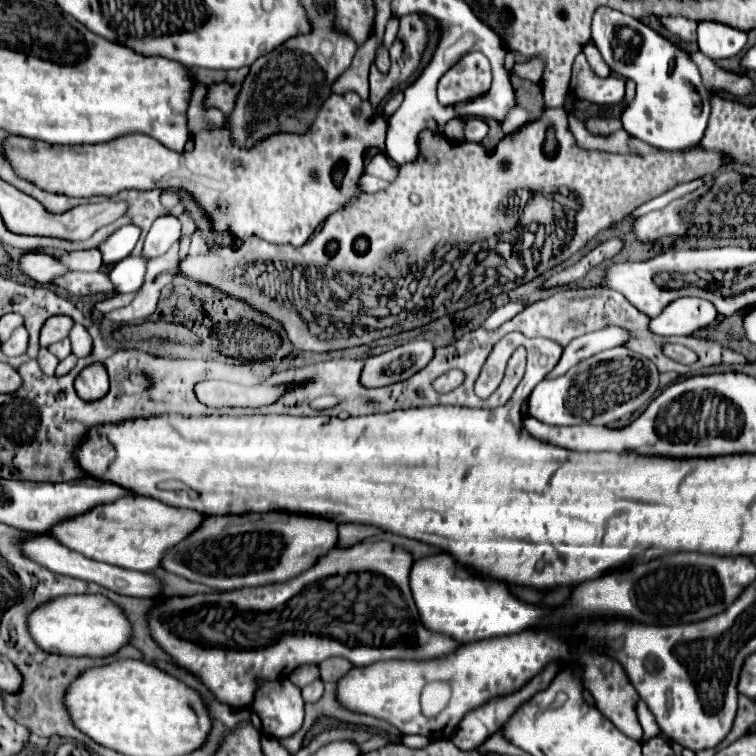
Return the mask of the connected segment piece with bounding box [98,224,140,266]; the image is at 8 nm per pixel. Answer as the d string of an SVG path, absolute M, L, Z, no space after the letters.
M134 224L118 228L114 234L110 234L106 240L102 240L102 244L98 246L98 250L102 252L102 262L106 266L110 266L110 264L116 264L116 262L128 258L136 246L138 236L140 236L140 230Z

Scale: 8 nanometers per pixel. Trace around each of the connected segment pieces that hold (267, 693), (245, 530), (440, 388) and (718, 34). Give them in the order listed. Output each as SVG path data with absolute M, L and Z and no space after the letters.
M288 680L278 684L260 684L252 704L252 724L260 732L284 740L294 736L304 722L304 700L300 690Z
M288 512L240 514L240 516L206 516L202 524L182 542L166 550L162 568L190 582L214 590L238 590L286 582L304 572L316 558L324 556L338 540L332 520L298 516Z
M450 370L450 372L446 372L446 374L442 374L442 376L438 376L436 380L434 380L434 390L436 392L450 392L450 390L454 390L458 384L462 384L462 372L458 372L458 370Z
M720 22L698 24L698 48L712 60L736 56L746 46L746 32Z

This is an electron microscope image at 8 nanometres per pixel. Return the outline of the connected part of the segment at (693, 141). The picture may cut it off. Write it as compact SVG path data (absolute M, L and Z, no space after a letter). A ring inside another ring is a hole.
M600 6L594 12L591 40L612 72L636 82L635 97L622 112L622 124L630 136L662 150L686 150L700 142L710 114L710 92L702 86L700 72L686 52L640 20L608 6ZM620 30L632 32L632 42L628 34L622 40L618 34Z

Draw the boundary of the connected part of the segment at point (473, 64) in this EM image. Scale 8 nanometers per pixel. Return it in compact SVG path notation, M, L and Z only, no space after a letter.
M470 52L438 82L438 100L444 106L454 106L480 96L492 80L488 58L480 52Z

